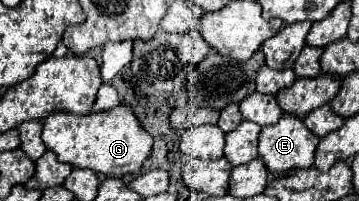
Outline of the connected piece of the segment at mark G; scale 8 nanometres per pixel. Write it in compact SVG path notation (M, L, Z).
M119 104L109 112L91 112L85 116L53 112L43 120L43 142L61 162L75 168L89 168L97 174L123 178L127 174L139 174L143 160L151 154L153 136L143 130L131 106Z

